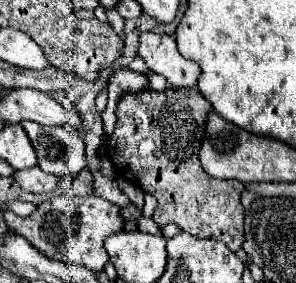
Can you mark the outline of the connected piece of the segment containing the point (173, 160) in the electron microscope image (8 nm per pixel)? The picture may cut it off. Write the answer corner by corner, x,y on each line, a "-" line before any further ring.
171,87
171,89
163,91
163,93
159,93
159,91
125,93
125,95
119,99
119,103
117,103
117,111
115,111
117,123
115,123
115,131
113,131
113,135
107,139
107,147
105,147
105,149
107,149
107,157
111,159
111,163
113,163
115,171
117,171
117,177
125,177
129,183
141,185
141,189
149,191
149,193
157,199
157,209
155,209
155,213
153,213
153,221
155,221
159,227
163,227
163,225
167,225
167,223
175,223
179,229
183,229
183,231
187,231
187,233
191,233
191,235
195,235
195,237
199,237
199,239
215,237
215,239
223,241
231,251
237,251
237,249
243,245
243,213
245,213
245,211
243,211
243,205
241,205
241,191
245,189
245,185
243,185
241,181
219,181
219,179
207,175
207,173
203,171
199,159
197,159
197,155
199,155
199,145
201,145
201,139
203,139
205,117
207,117
209,111
211,111
211,105
203,99
203,95
199,93
197,87
187,87
187,89
173,89
173,87

